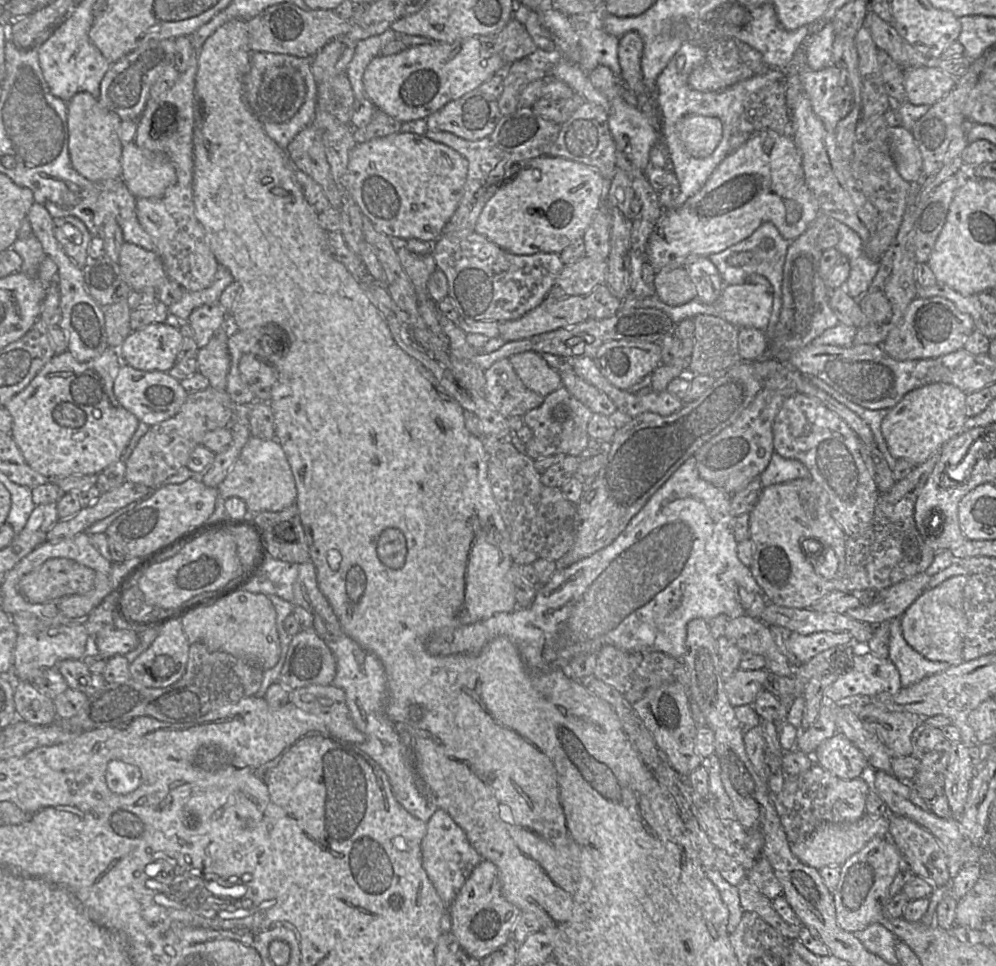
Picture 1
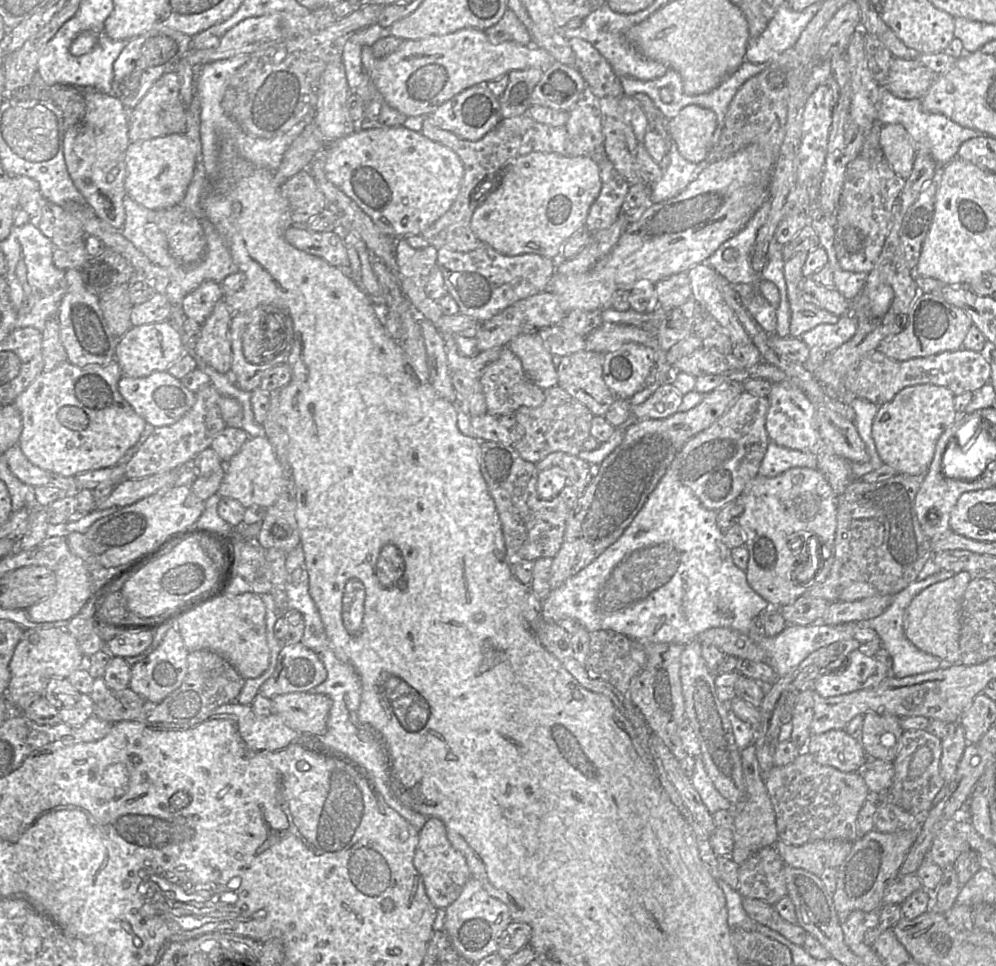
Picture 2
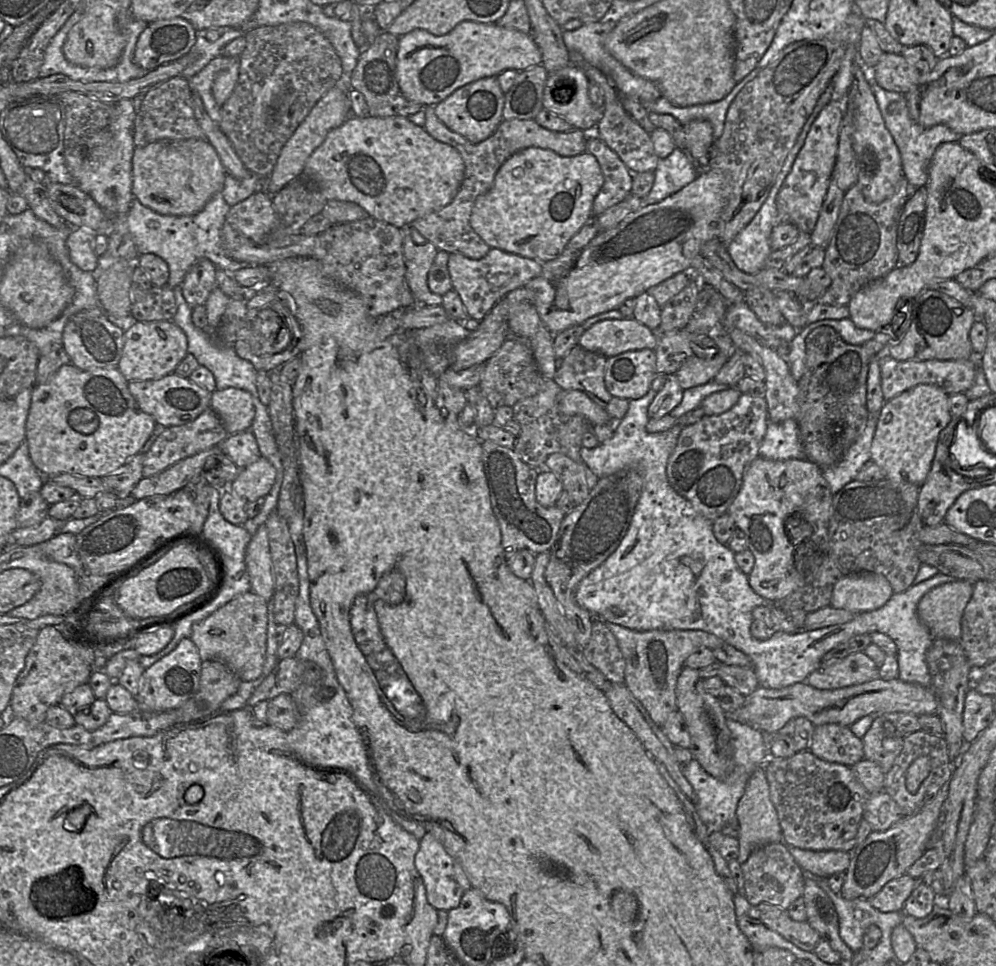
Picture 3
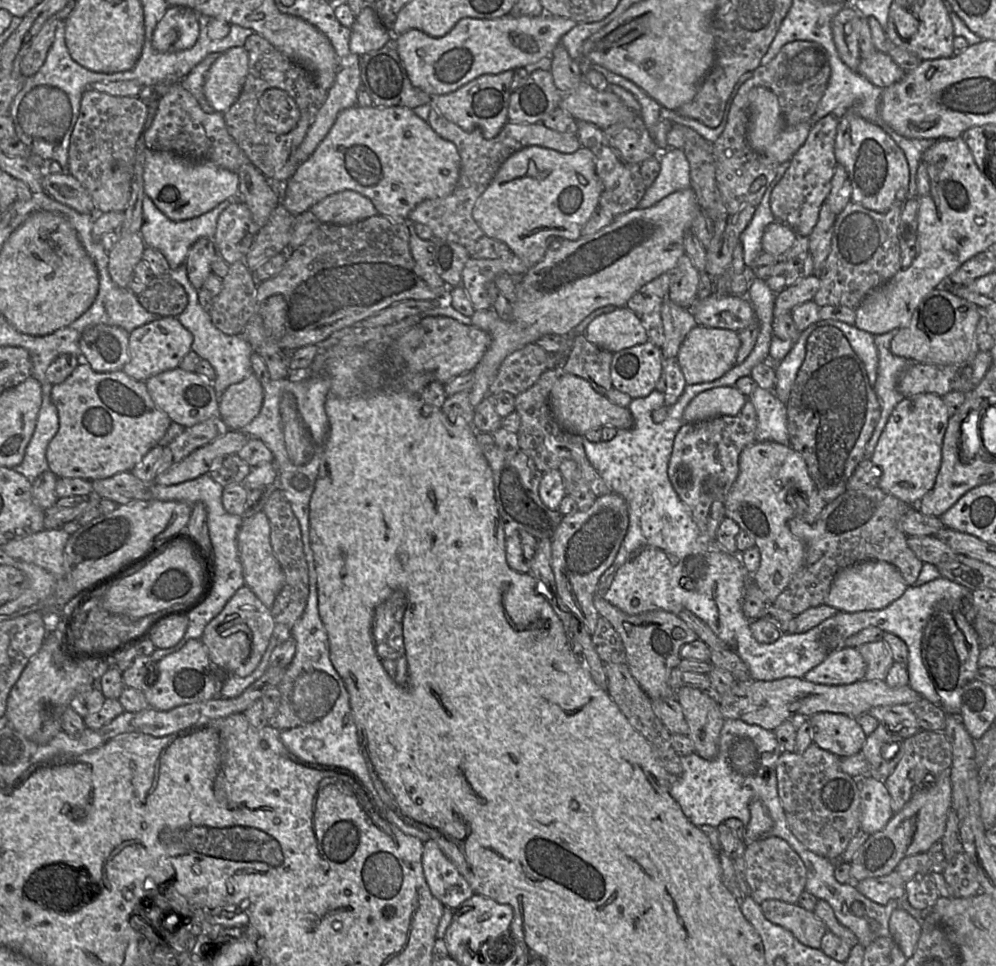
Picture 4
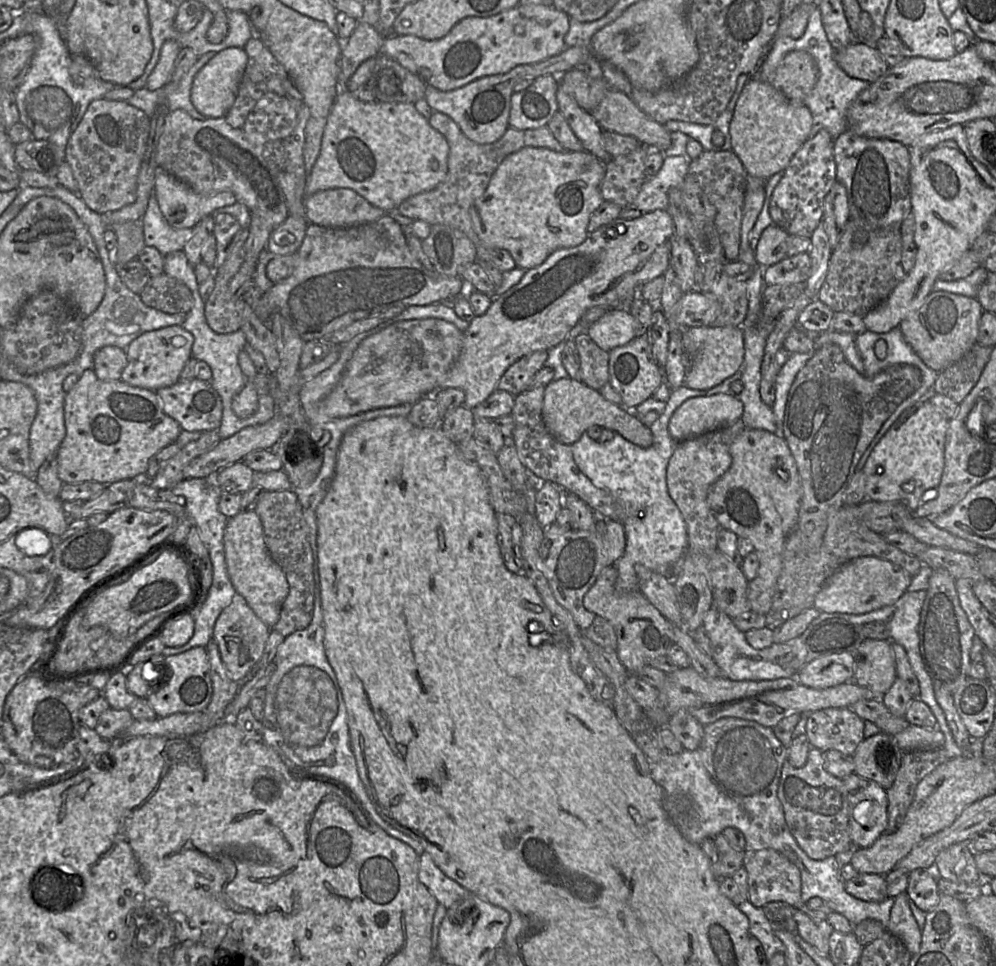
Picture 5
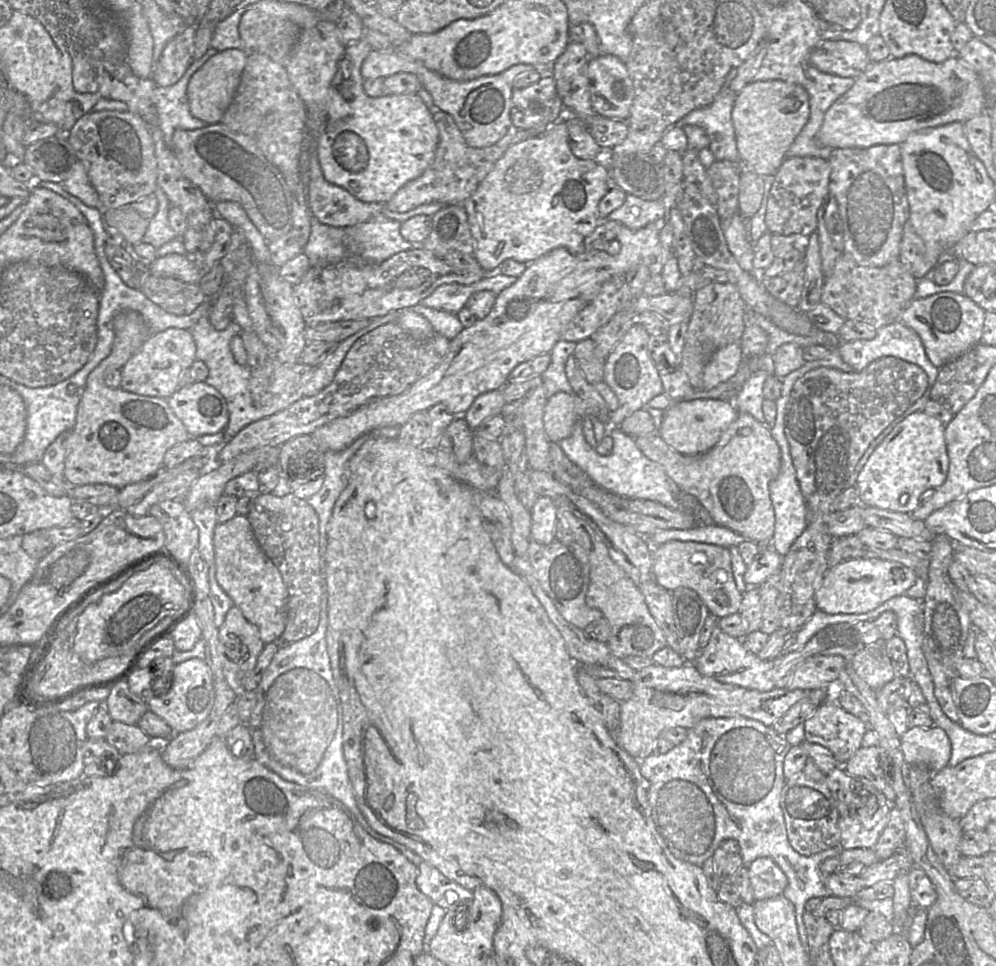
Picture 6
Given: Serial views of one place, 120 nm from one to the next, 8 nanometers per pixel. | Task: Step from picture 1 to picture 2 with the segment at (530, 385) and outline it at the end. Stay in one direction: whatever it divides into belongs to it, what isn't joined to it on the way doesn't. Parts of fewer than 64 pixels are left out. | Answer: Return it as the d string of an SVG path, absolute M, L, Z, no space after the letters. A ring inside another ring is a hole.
M537 332L514 337L509 348L521 360L528 377L543 391L558 385L557 368L552 362L552 354L545 348Z

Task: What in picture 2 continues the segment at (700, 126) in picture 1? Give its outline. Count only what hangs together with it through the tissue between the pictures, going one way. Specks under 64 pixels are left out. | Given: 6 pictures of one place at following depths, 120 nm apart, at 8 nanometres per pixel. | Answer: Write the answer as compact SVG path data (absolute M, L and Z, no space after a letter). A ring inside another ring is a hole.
M690 105L667 123L673 143L683 158L700 163L713 148L713 134L717 118L713 111Z

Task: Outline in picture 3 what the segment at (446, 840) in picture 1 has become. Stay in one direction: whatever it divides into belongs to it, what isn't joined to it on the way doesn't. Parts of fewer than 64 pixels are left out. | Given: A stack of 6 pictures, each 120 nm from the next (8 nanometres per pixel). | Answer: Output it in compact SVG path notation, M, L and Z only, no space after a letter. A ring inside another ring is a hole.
M426 832L419 841L414 864L423 880L428 903L436 910L449 911L456 908L463 894L472 887L462 866L446 852L443 845L431 833Z

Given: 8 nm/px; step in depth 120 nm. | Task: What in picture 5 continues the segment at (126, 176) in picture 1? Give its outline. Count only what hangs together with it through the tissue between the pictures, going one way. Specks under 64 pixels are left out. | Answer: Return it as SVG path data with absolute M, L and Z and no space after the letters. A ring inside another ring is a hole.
M159 169L155 176L153 194L157 198L162 214L175 229L193 228L202 218L211 215L216 209L233 205L236 202L231 192L219 192L213 195L197 193L190 186L162 169Z

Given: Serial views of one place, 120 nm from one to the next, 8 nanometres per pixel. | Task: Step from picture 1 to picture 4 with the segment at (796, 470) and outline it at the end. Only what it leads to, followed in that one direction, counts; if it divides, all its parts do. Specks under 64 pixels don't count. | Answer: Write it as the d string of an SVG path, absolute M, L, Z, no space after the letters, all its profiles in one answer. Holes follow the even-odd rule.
M756 384L747 399L753 404L757 415L755 441L773 441L790 445L786 405L776 397L774 392L762 389Z

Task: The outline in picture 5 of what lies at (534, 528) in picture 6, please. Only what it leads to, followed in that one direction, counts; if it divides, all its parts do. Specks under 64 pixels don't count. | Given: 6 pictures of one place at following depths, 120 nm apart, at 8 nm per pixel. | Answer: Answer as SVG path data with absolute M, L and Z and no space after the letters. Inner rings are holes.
M540 482L535 499L536 519L545 529L556 521L559 511L564 507L563 490L552 482Z

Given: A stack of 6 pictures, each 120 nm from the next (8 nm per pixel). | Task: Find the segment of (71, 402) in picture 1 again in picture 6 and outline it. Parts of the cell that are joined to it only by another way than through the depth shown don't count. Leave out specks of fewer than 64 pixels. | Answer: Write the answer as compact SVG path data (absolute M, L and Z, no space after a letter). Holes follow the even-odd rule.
M126 310L113 319L114 343L110 355L88 376L77 410L76 422L68 440L64 466L64 479L70 486L107 484L117 489L139 482L154 474L163 466L165 453L178 443L191 438L184 424L174 414L166 399L142 396L121 387L110 388L105 383L105 374L111 369L120 369L137 353L150 335L148 324L136 311Z

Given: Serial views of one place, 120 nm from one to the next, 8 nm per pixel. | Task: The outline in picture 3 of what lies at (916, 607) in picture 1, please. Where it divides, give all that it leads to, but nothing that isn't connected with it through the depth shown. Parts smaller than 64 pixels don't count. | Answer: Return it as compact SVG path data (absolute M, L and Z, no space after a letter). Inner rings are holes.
M955 580L929 590L917 605L917 616L933 638L959 641L961 620L974 582Z

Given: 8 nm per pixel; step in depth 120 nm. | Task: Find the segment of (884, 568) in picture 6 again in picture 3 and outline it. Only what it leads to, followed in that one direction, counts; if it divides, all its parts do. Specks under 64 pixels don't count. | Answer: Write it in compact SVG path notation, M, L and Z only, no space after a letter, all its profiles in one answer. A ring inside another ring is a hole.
M853 573L835 583L830 606L853 613L872 611L883 606L892 595L892 587L883 575Z

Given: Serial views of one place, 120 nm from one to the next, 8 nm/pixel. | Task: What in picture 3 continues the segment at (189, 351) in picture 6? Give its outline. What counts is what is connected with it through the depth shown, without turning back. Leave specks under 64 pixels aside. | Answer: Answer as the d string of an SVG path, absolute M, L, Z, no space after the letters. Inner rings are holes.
M172 320L128 322L124 329L124 346L117 368L130 381L160 379L173 373L188 354L188 342L184 331Z

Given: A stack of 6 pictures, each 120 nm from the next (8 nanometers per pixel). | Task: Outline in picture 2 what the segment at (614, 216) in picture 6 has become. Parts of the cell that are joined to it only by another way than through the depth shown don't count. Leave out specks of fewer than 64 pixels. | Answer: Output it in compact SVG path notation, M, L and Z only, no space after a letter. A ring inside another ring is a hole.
M673 143L667 152L668 164L663 169L662 178L650 186L650 203L658 203L677 196L710 164L720 161L717 158L717 149L711 157L700 163L692 163L679 153L677 146Z

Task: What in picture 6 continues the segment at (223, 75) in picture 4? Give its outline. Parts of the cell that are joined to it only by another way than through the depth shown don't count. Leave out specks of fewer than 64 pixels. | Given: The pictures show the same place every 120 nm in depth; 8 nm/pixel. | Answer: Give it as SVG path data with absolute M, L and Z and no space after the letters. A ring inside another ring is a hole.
M228 49L211 57L190 78L187 98L191 114L208 125L220 123L239 86L247 55L242 50Z

